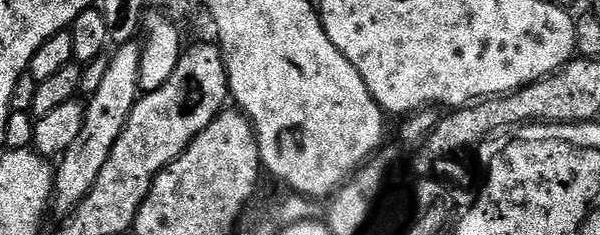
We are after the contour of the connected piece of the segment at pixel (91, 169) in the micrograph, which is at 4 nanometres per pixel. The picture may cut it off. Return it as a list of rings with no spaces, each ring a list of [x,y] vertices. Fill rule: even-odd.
[[[132,40],[118,45],[113,51],[115,52],[109,58],[103,81],[99,83],[96,92],[88,95],[85,123],[79,137],[75,144],[71,144],[71,148],[61,155],[55,166],[51,206],[54,211],[57,209],[61,216],[68,216],[89,195],[95,180],[99,180],[99,172],[103,172],[103,164],[107,164],[107,156],[111,156],[111,148],[115,148],[115,140],[119,140],[139,97],[141,46]]]

